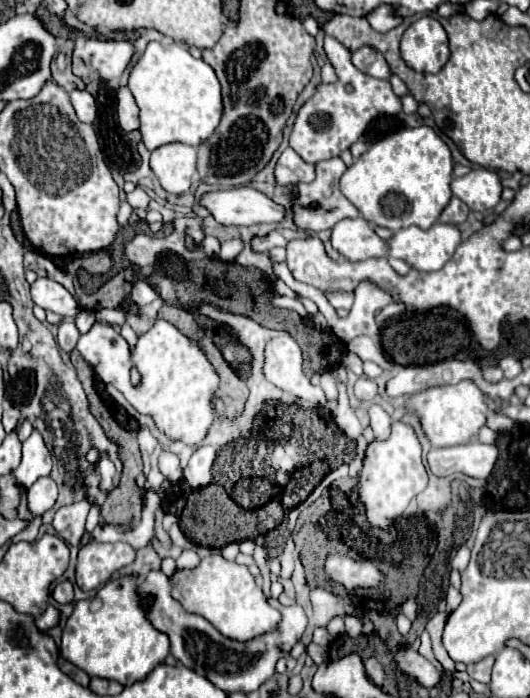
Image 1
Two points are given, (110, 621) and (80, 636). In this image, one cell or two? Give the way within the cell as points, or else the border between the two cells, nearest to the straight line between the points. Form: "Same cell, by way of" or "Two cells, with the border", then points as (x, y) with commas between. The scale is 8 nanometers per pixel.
Same cell, by way of (79, 634)

